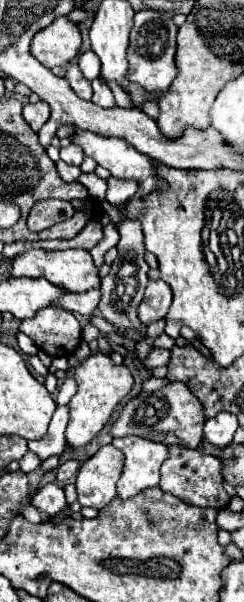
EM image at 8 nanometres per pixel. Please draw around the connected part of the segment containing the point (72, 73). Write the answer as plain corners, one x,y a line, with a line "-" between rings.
72,63
64,75
64,79
68,81
68,85
74,89
74,93
86,101
92,99
92,87
90,81
82,75
82,71
78,69
78,63

